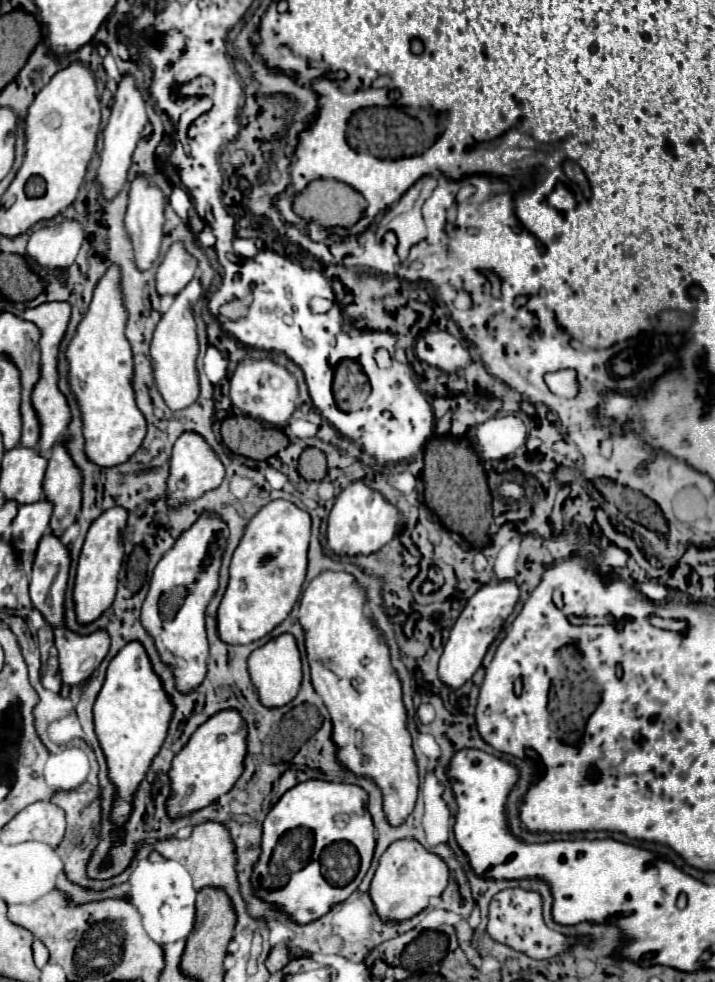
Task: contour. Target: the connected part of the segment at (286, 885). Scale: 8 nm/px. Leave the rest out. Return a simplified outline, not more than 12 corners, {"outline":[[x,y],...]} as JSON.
{"outline":[[306,780],[252,872],[300,924],[360,886],[376,828],[356,784]]}

